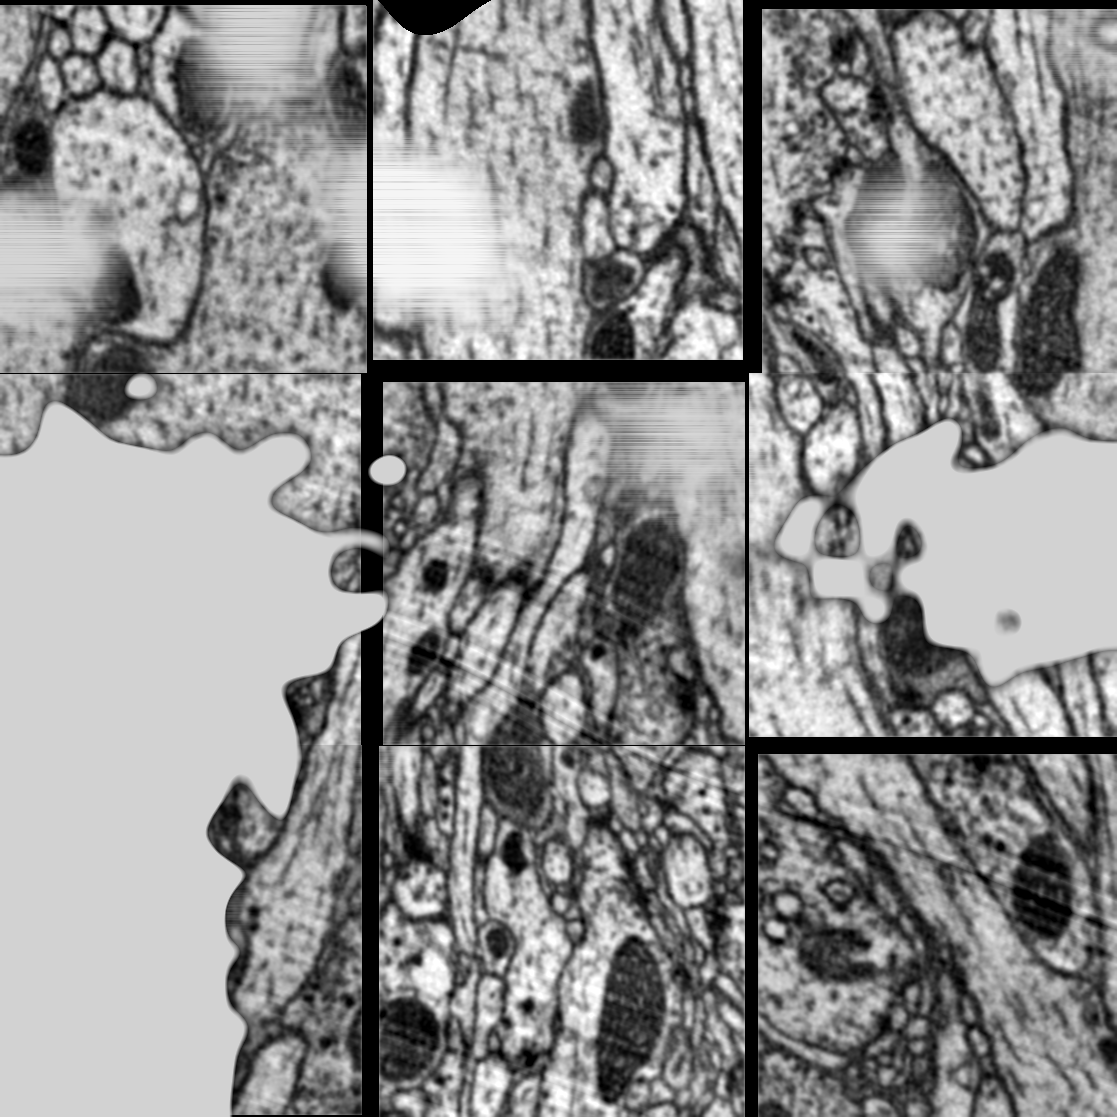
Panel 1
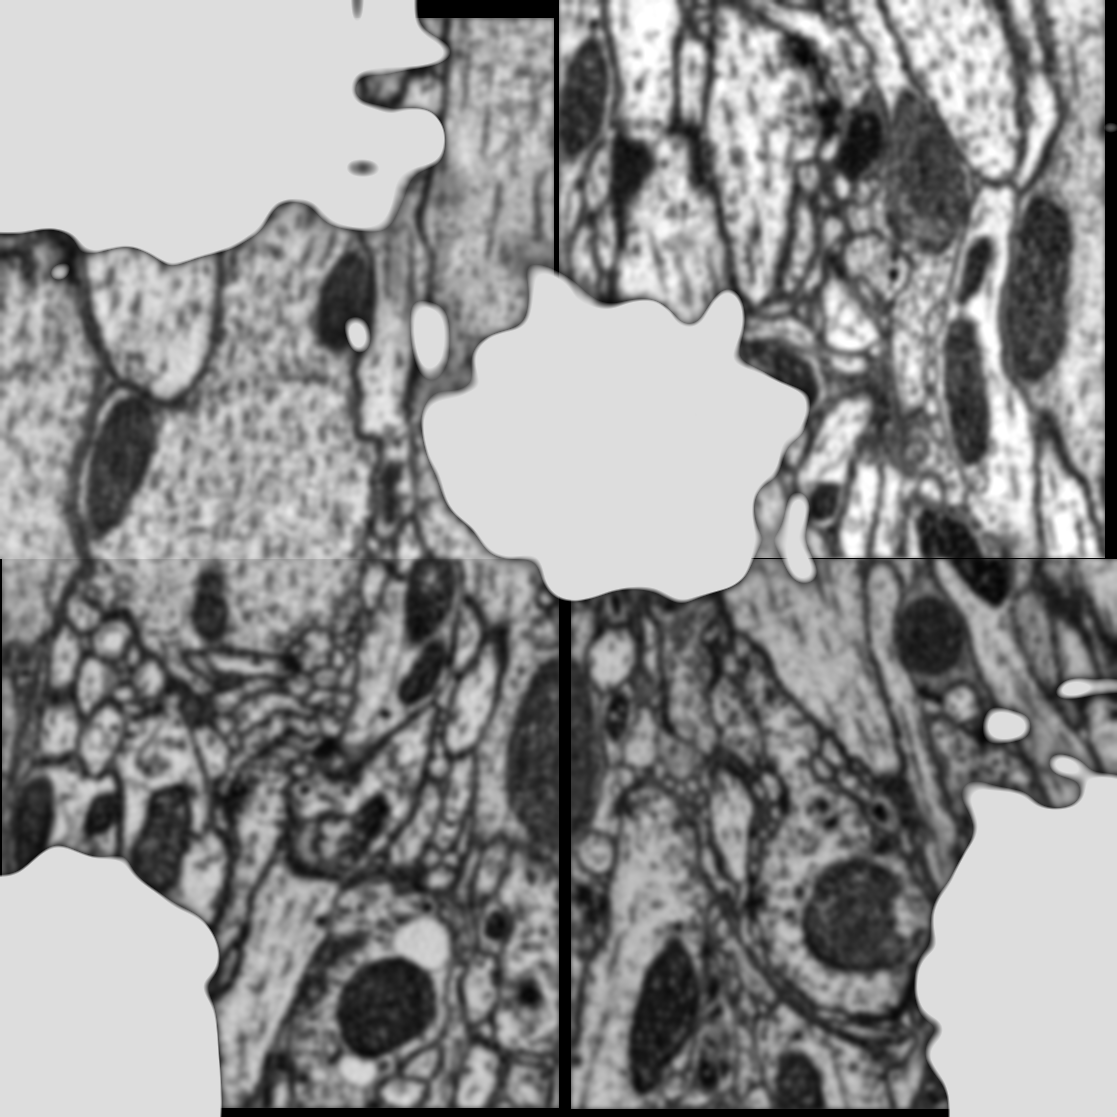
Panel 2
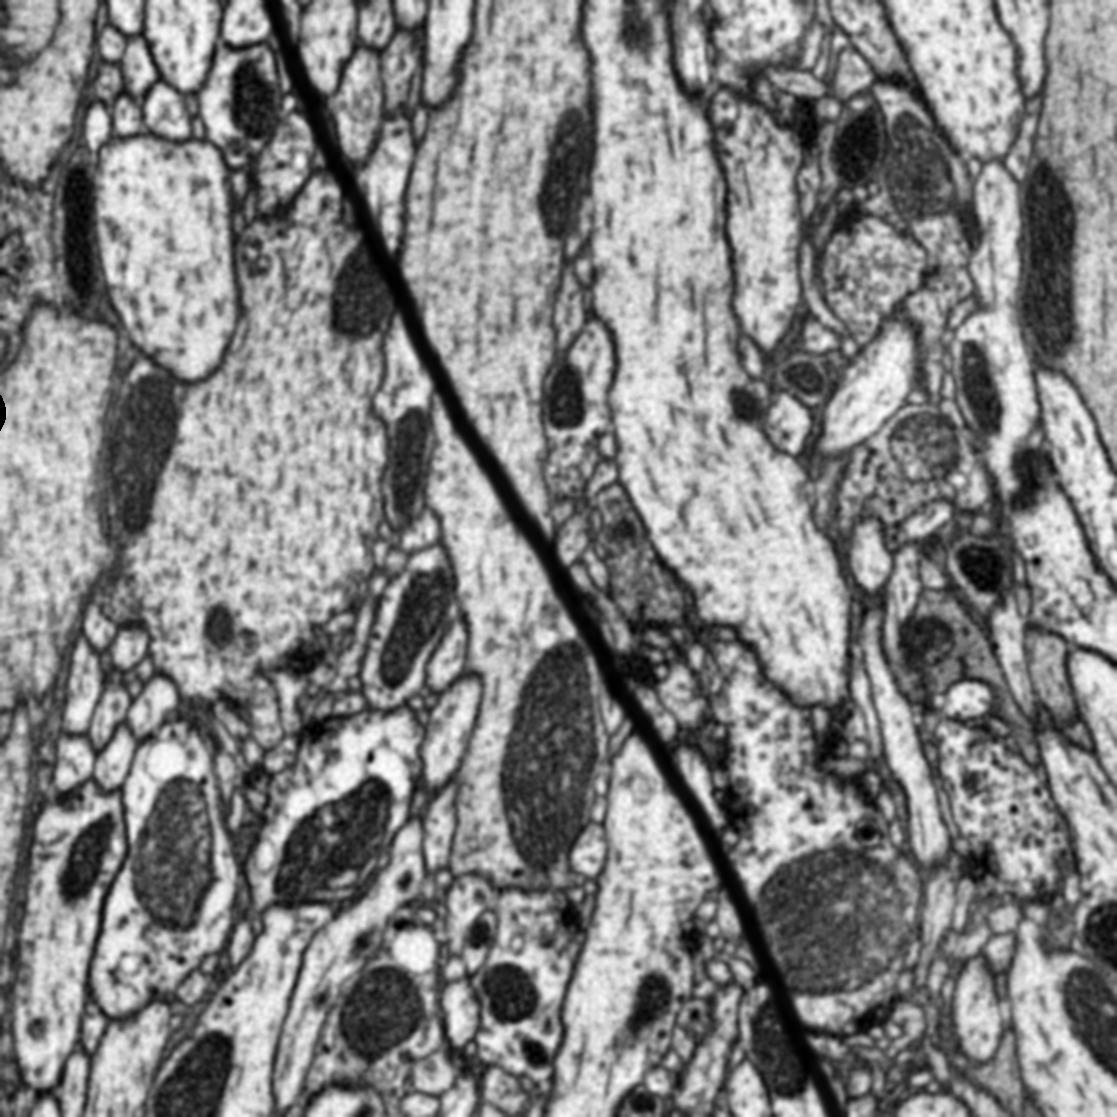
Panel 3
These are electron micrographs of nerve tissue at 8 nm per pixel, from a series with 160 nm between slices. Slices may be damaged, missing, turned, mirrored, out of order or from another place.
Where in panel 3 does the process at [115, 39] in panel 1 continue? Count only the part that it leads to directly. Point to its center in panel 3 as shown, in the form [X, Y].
[164, 108]

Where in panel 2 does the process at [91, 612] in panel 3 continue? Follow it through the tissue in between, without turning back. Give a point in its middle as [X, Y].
[85, 615]

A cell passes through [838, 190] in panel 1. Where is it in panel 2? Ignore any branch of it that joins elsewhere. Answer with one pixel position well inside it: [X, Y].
[845, 325]

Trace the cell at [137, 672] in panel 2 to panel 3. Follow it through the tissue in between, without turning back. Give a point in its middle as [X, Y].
[160, 697]

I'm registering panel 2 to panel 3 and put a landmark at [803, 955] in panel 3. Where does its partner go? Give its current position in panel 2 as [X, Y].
[843, 942]

